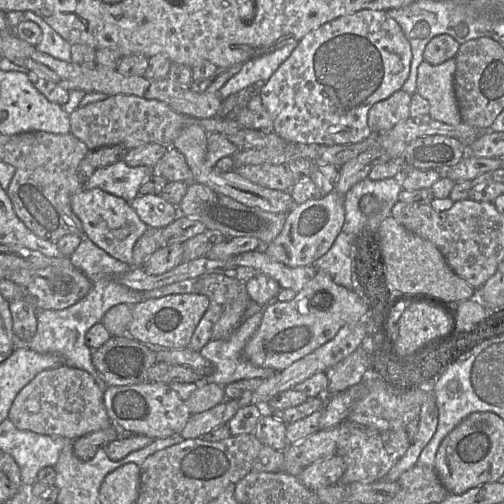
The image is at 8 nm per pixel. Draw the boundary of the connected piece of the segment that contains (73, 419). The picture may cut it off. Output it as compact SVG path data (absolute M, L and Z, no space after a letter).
M65 363L37 374L16 396L8 418L20 430L75 440L113 425L104 405L104 392L85 370Z

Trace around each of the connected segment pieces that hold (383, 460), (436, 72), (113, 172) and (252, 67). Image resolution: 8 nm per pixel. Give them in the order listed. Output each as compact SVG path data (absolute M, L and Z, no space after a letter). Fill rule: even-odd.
M345 420L339 425L340 435L336 454L345 463L340 483L372 483L382 480L387 472L403 457L409 447L409 438L404 428L377 430Z
M456 56L439 65L424 60L417 73L416 93L430 103L430 117L448 125L462 123L454 89L456 66Z
M122 160L96 168L86 183L82 184L86 189L99 188L130 203L139 195L142 183L153 173L154 169L150 167L130 167Z
M299 41L290 43L243 63L241 70L219 90L223 100L250 86L265 84L280 65L291 55Z

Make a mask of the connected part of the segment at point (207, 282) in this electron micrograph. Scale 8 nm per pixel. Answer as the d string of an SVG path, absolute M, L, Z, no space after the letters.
M219 273L202 274L173 284L143 291L141 301L170 294L202 294L209 298L209 306L196 327L188 348L200 350L211 340L213 326L219 320L225 304L247 290L246 282Z

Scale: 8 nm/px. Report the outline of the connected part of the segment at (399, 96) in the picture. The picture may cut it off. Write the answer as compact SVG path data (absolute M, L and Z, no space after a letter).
M401 89L375 103L368 113L368 124L373 134L387 132L409 118L411 100L412 95Z

